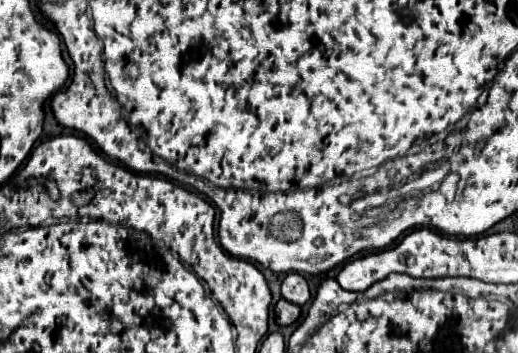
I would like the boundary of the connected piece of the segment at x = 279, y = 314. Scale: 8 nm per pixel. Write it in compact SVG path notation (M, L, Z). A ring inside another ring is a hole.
M280 300L276 304L276 324L278 326L290 326L292 322L296 322L300 316L300 306L288 302L288 300Z

